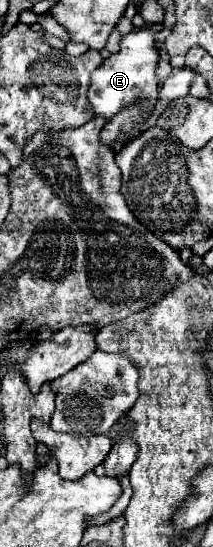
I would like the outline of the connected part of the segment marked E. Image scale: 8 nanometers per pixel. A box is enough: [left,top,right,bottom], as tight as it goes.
[88,25,164,121]

